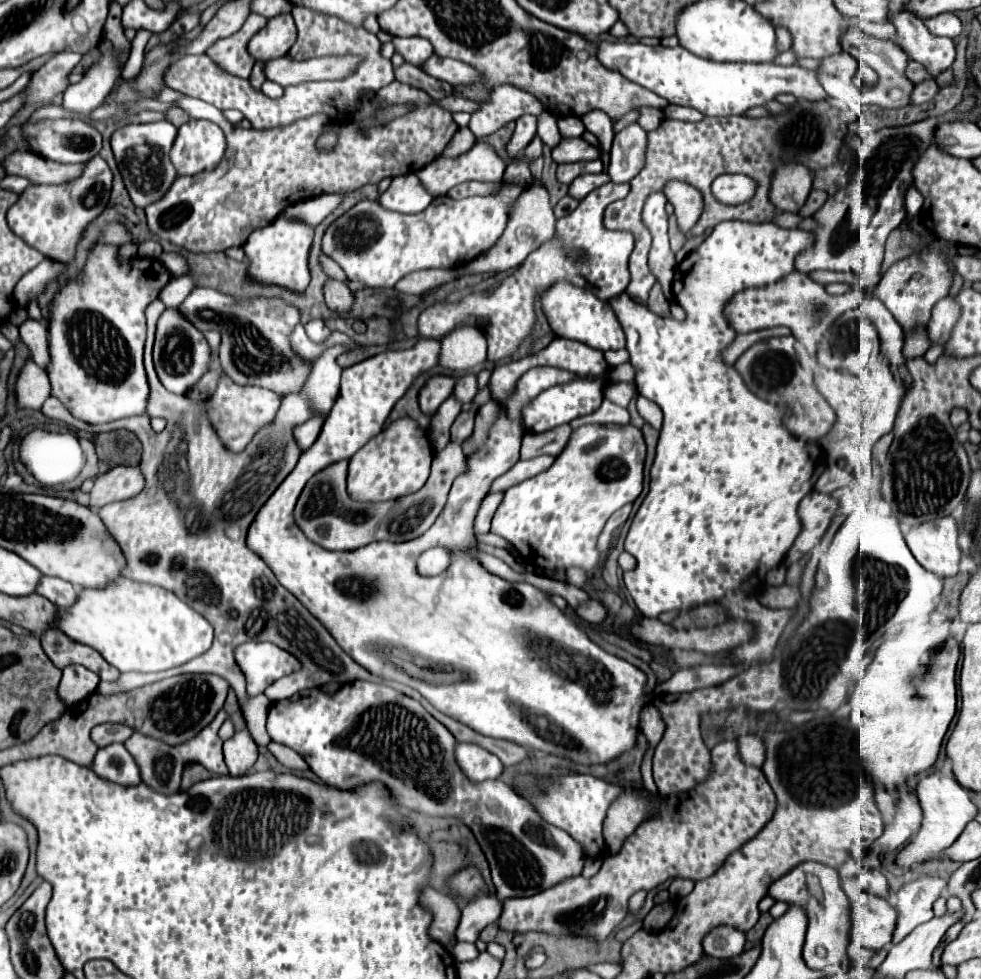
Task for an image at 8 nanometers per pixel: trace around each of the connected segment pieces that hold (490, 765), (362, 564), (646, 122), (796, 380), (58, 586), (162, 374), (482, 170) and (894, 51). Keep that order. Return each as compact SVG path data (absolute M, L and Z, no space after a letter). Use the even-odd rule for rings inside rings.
M456 743L454 755L456 755L458 767L472 783L500 779L504 773L504 765L500 763L500 759L494 753L482 749L480 745Z
M420 339L410 349L384 351L344 369L340 395L330 415L326 417L316 443L300 455L294 471L280 483L280 487L258 511L254 523L248 529L246 543L270 565L276 579L314 617L318 617L328 631L332 631L332 637L338 641L338 645L342 645L342 649L356 663L364 665L364 669L368 669L370 673L384 679L400 681L416 689L438 711L486 737L506 739L522 747L542 751L546 755L564 757L572 763L606 765L636 747L640 713L642 707L650 703L650 693L646 691L646 673L592 643L580 627L566 619L566 615L548 601L548 595L544 591L524 581L510 583L506 579L500 579L488 573L478 561L474 561L466 553L466 547L474 543L474 517L482 499L488 493L490 483L502 473L506 473L520 459L520 441L524 435L524 427L518 419L518 409L522 409L522 405L526 405L540 391L570 381L570 373L549 366L535 367L532 368L532 379L518 381L516 413L502 413L502 417L494 423L486 445L468 459L468 473L454 481L442 513L422 537L406 541L404 545L388 545L378 549L328 551L308 541L294 523L292 505L296 505L296 499L306 481L324 467L350 459L358 449L360 451L350 459L347 475L347 492L354 501L390 501L410 495L426 483L432 461L432 449L426 431L420 431L414 419L398 419L382 433L380 429L384 427L384 421L388 419L396 401L408 391L414 379L420 373L436 367L438 361L440 341ZM434 545L450 547L452 563L438 577L422 577L418 573L416 561L428 547ZM412 659L422 659L426 665L434 665L430 671L434 679L416 679L414 667L418 665L412 663Z
M638 107L638 125L644 129L644 131L654 131L660 121L664 119L664 113L662 109L654 109L654 107Z
M792 335L758 341L746 353L742 353L742 357L734 365L740 371L746 387L750 387L758 397L790 405L790 417L786 417L786 427L792 431L794 437L800 437L804 441L820 441L832 429L836 413L818 393L812 373L800 367L794 343L796 339Z
M42 577L36 593L44 595L60 609L68 609L78 601L78 589L72 583L62 581L58 577Z
M168 307L158 319L156 343L154 343L154 367L162 385L172 393L184 395L208 371L208 363L210 363L210 347L202 331L190 325L190 321L182 315L178 307Z
M476 143L468 153L456 159L434 159L424 169L416 171L416 175L422 181L422 185L430 189L434 197L438 197L446 195L448 189L464 181L502 181L504 169L504 161L494 153L494 149L488 143Z
M850 29L842 37L842 47L848 53L852 53L854 57L858 57L858 61L866 63L868 67L872 67L878 73L878 83L864 93L866 103L874 103L874 105L884 107L884 109L900 109L900 107L910 105L910 93L914 91L914 83L906 77L906 67L908 67L910 59L906 57L906 53L902 53L902 49L898 49L896 43L864 35L858 29Z

